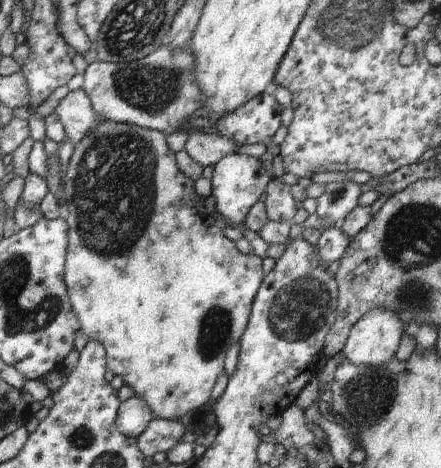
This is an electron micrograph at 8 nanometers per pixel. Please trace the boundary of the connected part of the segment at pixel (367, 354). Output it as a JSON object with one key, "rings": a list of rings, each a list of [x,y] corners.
{"rings":[[[371,308],[365,312],[349,330],[347,342],[343,346],[343,356],[355,366],[379,366],[397,354],[403,338],[403,320],[391,308]]]}

